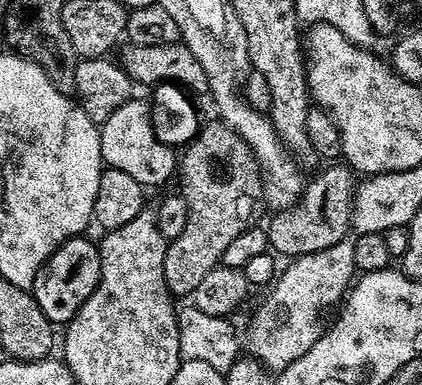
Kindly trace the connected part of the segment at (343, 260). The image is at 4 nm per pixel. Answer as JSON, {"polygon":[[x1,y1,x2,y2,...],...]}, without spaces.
{"polygon":[[347,239,340,240,320,252,297,256,288,269,279,273,268,301,257,310,248,324,248,352,251,359,265,369,281,366,302,358,318,342,326,331,320,321,320,311,331,304,339,305,345,299,357,271,352,257,353,245]]}

